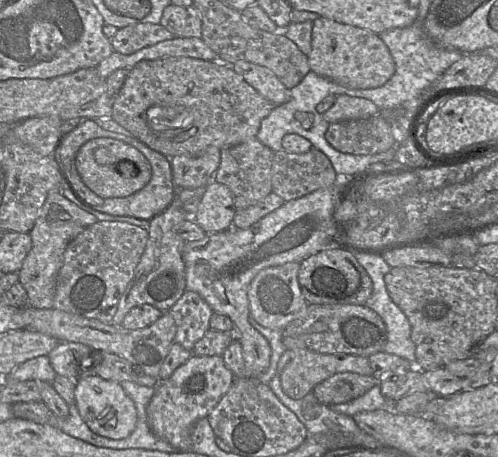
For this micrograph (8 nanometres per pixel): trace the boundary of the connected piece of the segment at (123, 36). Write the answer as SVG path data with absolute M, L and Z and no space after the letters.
M141 23L118 29L111 39L111 45L115 52L128 55L174 37L160 24Z

